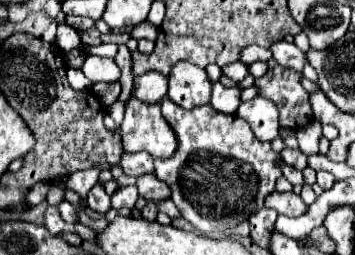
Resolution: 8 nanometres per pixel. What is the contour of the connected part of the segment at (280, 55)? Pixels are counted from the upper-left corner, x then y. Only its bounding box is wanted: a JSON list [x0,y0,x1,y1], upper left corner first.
[270,40,304,72]

